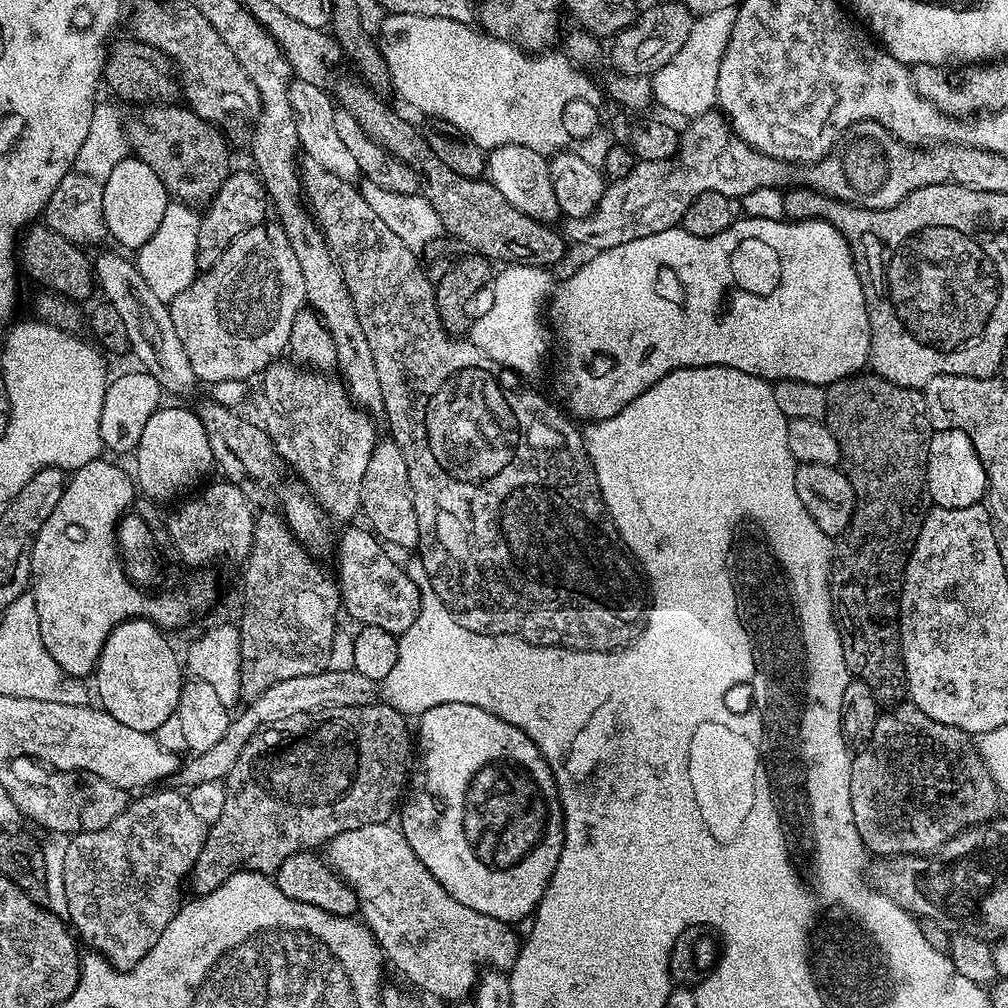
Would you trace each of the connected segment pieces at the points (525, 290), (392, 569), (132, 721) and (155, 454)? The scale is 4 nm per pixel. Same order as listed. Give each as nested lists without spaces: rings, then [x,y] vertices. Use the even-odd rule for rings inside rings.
[[[509,263],[501,267],[498,275],[495,277],[496,297],[492,300],[492,305],[488,308],[488,313],[481,318],[479,323],[473,323],[470,330],[475,332],[476,339],[472,343],[484,350],[487,356],[494,358],[497,362],[506,368],[511,368],[517,374],[523,374],[525,377],[532,376],[540,368],[540,363],[544,360],[544,355],[548,352],[548,332],[544,329],[544,320],[540,317],[540,307],[545,307],[550,293],[554,288],[554,280],[547,276],[545,269],[531,264]]]
[[[356,526],[345,527],[348,529],[340,536],[340,553],[334,567],[343,611],[360,620],[361,625],[382,626],[382,630],[398,638],[418,618],[422,588],[388,557],[389,549],[367,527],[352,527]]]
[[[142,618],[127,620],[124,623],[120,623],[118,626],[111,631],[111,634],[107,636],[106,642],[103,644],[102,652],[99,656],[99,661],[96,663],[96,670],[94,673],[94,681],[96,680],[96,688],[94,684],[94,690],[98,692],[100,698],[99,703],[105,712],[111,714],[112,717],[116,718],[118,722],[122,722],[124,726],[129,726],[130,729],[142,730],[143,732],[157,732],[162,725],[169,723],[175,715],[177,704],[180,701],[181,690],[184,685],[184,670],[182,662],[180,662],[177,656],[172,652],[172,648],[169,642],[163,637],[163,631],[157,627],[156,624],[150,623],[150,621]]]
[[[161,406],[157,408],[154,414],[150,414],[150,418],[146,422],[146,427],[142,429],[142,438],[138,438],[138,446],[136,447],[134,453],[134,459],[136,459],[136,472],[134,471],[135,483],[138,485],[139,491],[140,488],[142,491],[144,491],[142,493],[145,497],[147,497],[147,499],[155,502],[163,502],[162,500],[172,500],[176,495],[179,494],[179,492],[184,492],[187,490],[187,488],[193,487],[192,489],[195,489],[197,487],[195,484],[198,483],[208,471],[213,471],[214,468],[212,451],[210,450],[210,442],[206,438],[206,430],[200,421],[199,415],[197,415],[195,411],[190,412],[186,408],[167,408],[167,406]]]

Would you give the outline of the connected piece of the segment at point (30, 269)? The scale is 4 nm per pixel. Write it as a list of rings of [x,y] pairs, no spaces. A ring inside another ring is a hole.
[[[44,222],[31,225],[18,240],[18,264],[32,280],[41,284],[41,289],[55,292],[57,296],[67,296],[73,302],[84,300],[94,292],[93,261],[85,249],[72,243],[48,228]]]

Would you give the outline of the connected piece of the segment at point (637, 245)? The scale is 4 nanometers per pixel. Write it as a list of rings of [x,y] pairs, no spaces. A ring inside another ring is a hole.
[[[744,216],[743,218],[733,219],[732,224],[726,230],[722,230],[722,234],[714,234],[713,236],[695,236],[690,234],[683,226],[667,228],[658,234],[646,234],[646,238],[634,238],[634,242],[626,242],[620,246],[607,248],[601,252],[596,252],[573,276],[568,276],[564,281],[557,283],[554,288],[554,295],[550,300],[550,308],[556,311],[556,324],[560,327],[560,348],[564,353],[560,356],[560,373],[556,376],[556,388],[560,391],[560,396],[564,399],[563,407],[567,409],[577,421],[595,422],[597,420],[605,420],[614,414],[618,414],[625,406],[633,400],[638,394],[642,394],[650,386],[654,386],[662,379],[666,373],[673,372],[679,368],[701,368],[702,366],[726,366],[734,370],[742,370],[746,374],[754,374],[758,378],[775,382],[777,380],[797,380],[798,382],[810,382],[827,386],[838,382],[847,376],[855,376],[865,371],[868,364],[868,354],[870,348],[870,320],[866,314],[866,298],[862,294],[862,282],[856,273],[856,267],[852,261],[852,251],[846,242],[846,238],[837,228],[830,226],[830,222],[819,218],[785,218],[782,220],[767,220],[766,218],[754,218],[753,216]]]

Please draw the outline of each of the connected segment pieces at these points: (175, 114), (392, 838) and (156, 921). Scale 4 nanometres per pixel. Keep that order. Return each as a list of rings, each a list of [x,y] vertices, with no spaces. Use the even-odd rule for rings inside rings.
[[[153,104],[137,112],[140,113],[126,124],[131,155],[146,162],[146,166],[158,174],[169,197],[182,204],[207,205],[230,171],[228,144],[223,134],[213,123],[186,106]]]
[[[395,823],[358,826],[358,830],[346,830],[342,834],[338,834],[333,840],[328,841],[326,851],[328,851],[326,860],[332,871],[337,873],[340,879],[355,892],[359,915],[362,917],[363,923],[367,924],[368,928],[375,934],[376,941],[380,944],[380,951],[386,957],[387,963],[393,964],[414,987],[421,988],[426,995],[437,996],[440,1000],[464,1000],[467,996],[469,999],[473,995],[478,979],[476,964],[484,964],[480,966],[488,970],[508,970],[518,958],[522,940],[521,937],[516,937],[515,931],[517,929],[513,925],[496,918],[490,918],[486,914],[478,914],[476,910],[470,910],[470,906],[462,906],[462,902],[450,898],[450,894],[446,894],[446,890],[436,881],[434,874],[430,874],[430,870],[426,870],[426,866],[422,866],[422,862],[416,857],[414,850],[410,850],[410,842],[406,842],[404,833]]]
[[[152,790],[147,794],[141,795],[144,796],[141,800],[133,799],[131,803],[129,803],[128,808],[122,810],[122,814],[118,814],[118,818],[114,818],[114,822],[110,822],[110,826],[102,826],[102,830],[75,833],[75,835],[69,839],[72,841],[66,846],[63,845],[62,848],[64,861],[66,862],[64,889],[66,890],[66,902],[68,903],[67,919],[70,921],[71,927],[78,933],[79,939],[81,941],[88,940],[87,947],[99,952],[101,956],[105,956],[115,968],[125,970],[133,968],[135,964],[142,962],[142,958],[146,958],[146,954],[150,954],[150,950],[154,950],[154,942],[158,942],[158,938],[162,938],[162,932],[166,930],[166,926],[170,926],[174,914],[180,909],[182,903],[180,887],[182,887],[183,884],[185,887],[194,862],[198,862],[198,854],[202,854],[206,825],[202,822],[202,818],[197,818],[196,815],[194,815],[194,810],[190,810],[190,802],[188,801],[187,795],[185,795],[183,791],[156,791],[160,790]]]

